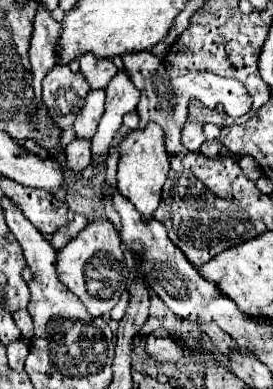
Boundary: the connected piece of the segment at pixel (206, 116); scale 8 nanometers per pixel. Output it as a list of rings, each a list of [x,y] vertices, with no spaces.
[[[196,99],[190,103],[190,117],[188,117],[188,121],[194,121],[194,123],[214,123],[214,125],[240,123],[240,119],[230,119],[230,117],[226,117],[226,115],[220,113],[220,111],[208,109],[206,105],[202,105],[202,103],[196,101]]]

